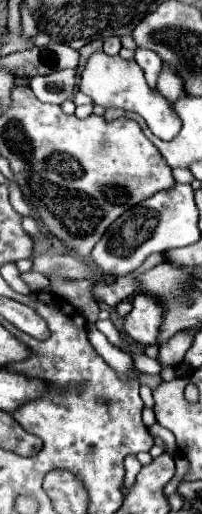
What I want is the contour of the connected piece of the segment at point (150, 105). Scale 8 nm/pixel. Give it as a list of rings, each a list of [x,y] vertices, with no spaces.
[[[104,51],[92,53],[84,65],[84,71],[80,75],[80,85],[78,89],[88,95],[96,105],[102,107],[118,107],[124,111],[132,111],[138,113],[150,127],[150,131],[160,137],[162,141],[170,141],[178,135],[182,123],[178,119],[178,115],[170,109],[168,101],[158,95],[156,91],[152,91],[144,79],[144,71],[138,67],[138,63],[134,59],[122,59],[120,55],[110,57]]]

